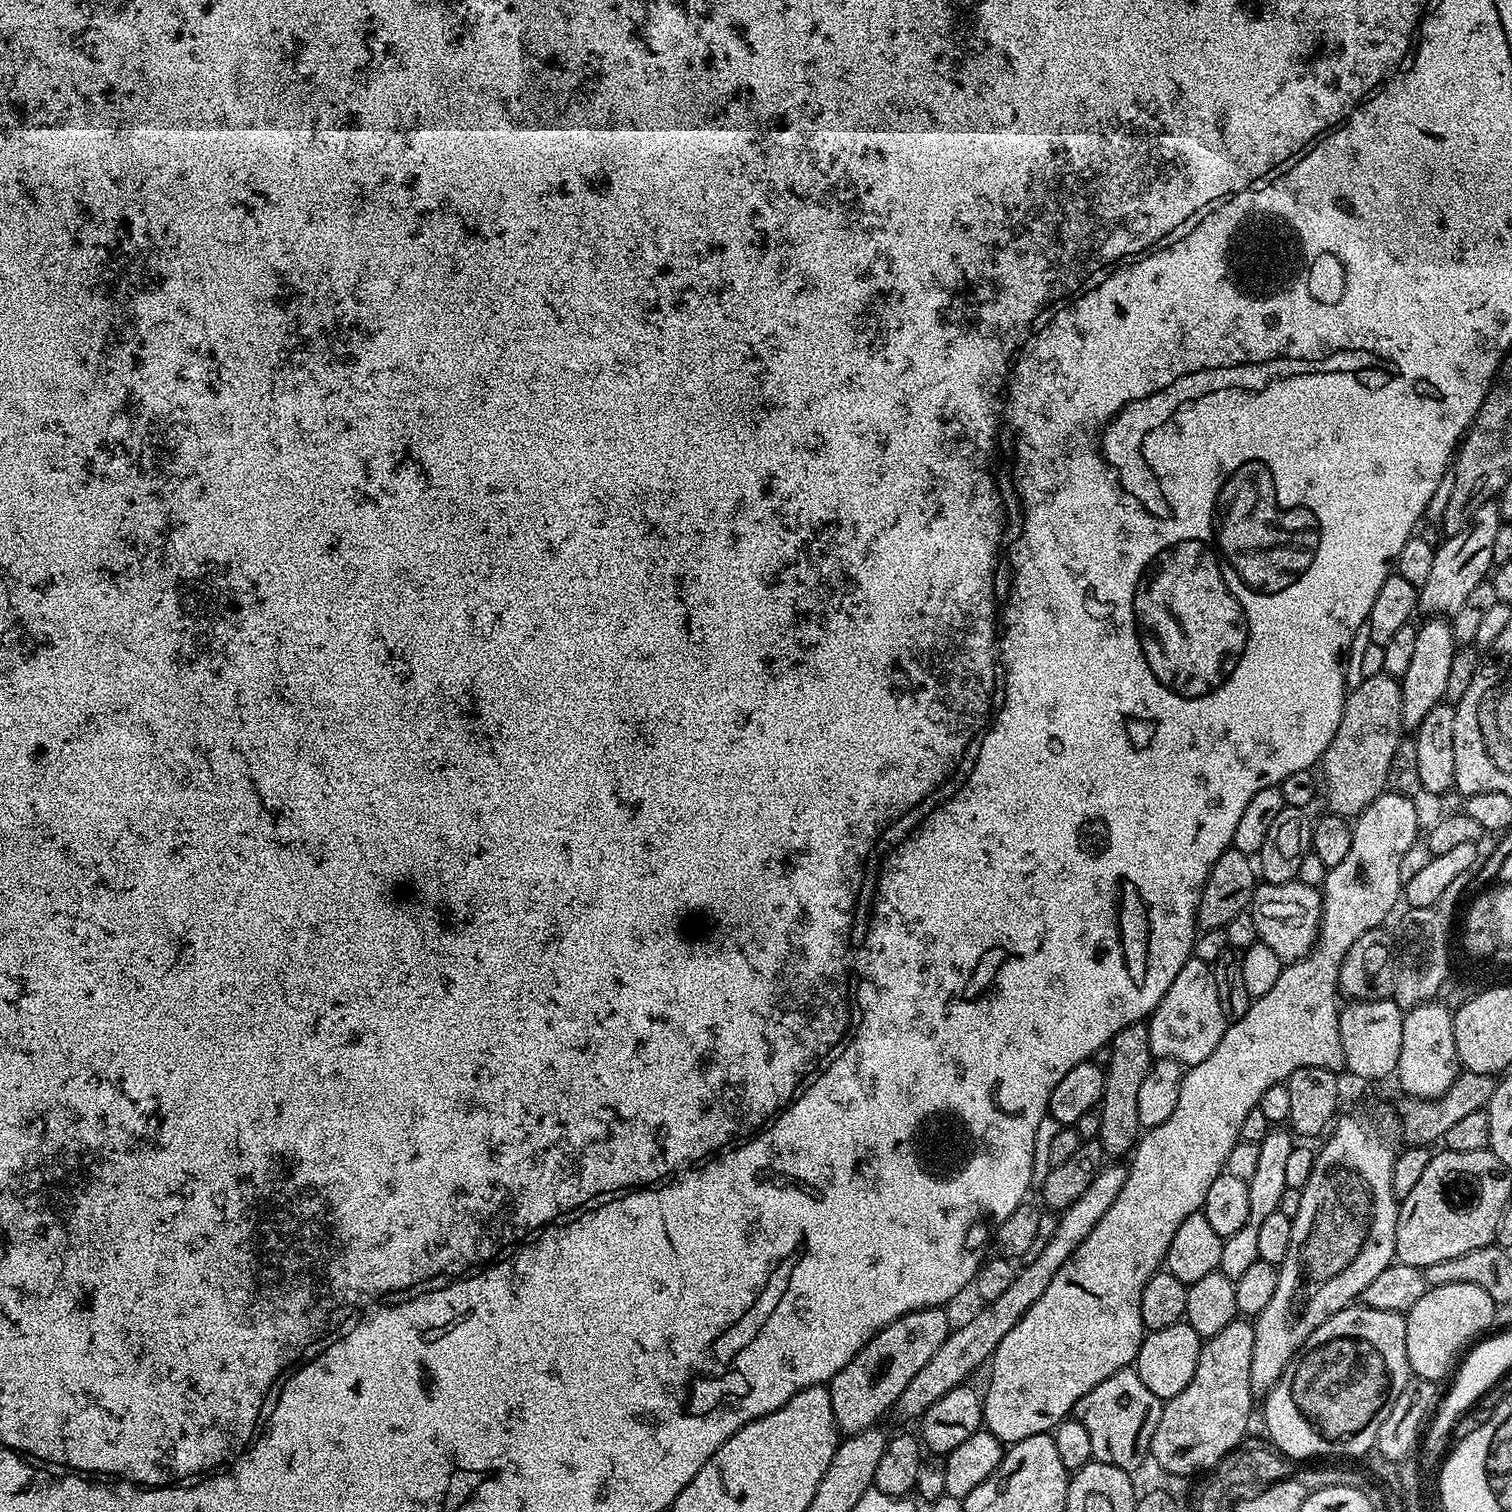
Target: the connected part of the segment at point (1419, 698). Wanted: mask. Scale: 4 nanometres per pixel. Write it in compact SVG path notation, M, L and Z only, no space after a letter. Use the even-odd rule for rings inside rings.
M1428 618L1425 621L1424 625L1421 623L1417 627L1418 638L1414 645L1414 655L1410 661L1410 667L1406 669L1406 674L1400 680L1400 689L1402 690L1402 725L1405 729L1409 728L1409 730L1419 728L1422 718L1426 718L1426 714L1430 714L1430 710L1434 710L1434 706L1438 706L1444 700L1446 681L1450 679L1450 662L1458 650L1456 639L1452 633L1452 625L1447 619Z

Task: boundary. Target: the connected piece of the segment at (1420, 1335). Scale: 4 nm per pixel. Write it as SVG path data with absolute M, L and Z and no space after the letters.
M1451 1284L1450 1286L1438 1286L1429 1288L1414 1302L1414 1306L1406 1313L1406 1354L1408 1355L1408 1367L1421 1380L1443 1381L1444 1375L1451 1373L1457 1367L1462 1353L1479 1337L1487 1333L1492 1319L1496 1316L1497 1301L1482 1290L1482 1286L1473 1284Z

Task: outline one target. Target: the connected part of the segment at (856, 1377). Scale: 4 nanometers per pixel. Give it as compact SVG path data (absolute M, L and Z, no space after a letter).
M943 1307L920 1308L890 1322L828 1381L826 1387L830 1394L830 1406L834 1406L834 1422L844 1436L877 1427L880 1419L893 1411L902 1390L910 1386L910 1378L914 1378L914 1374L918 1374L918 1370L934 1358L938 1346L946 1342L950 1323L944 1311Z

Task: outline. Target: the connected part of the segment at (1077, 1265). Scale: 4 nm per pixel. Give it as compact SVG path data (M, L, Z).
M1391 790L1381 792L1378 798L1374 798L1374 802L1370 802L1370 806L1366 806L1364 812L1355 817L1352 824L1352 841L1346 858L1342 858L1342 862L1338 862L1338 866L1328 869L1328 875L1324 878L1320 935L1316 945L1312 947L1312 954L1305 956L1303 960L1291 961L1282 970L1278 982L1274 982L1274 987L1267 994L1255 997L1250 1010L1246 1010L1246 1014L1242 1014L1240 1020L1233 1020L1227 1025L1221 1041L1214 1048L1214 1052L1183 1073L1180 1080L1180 1089L1178 1090L1177 1105L1174 1106L1173 1113L1161 1125L1147 1129L1141 1135L1130 1156L1132 1164L1127 1165L1128 1177L1122 1186L1122 1190L1118 1190L1118 1198L1114 1198L1114 1204L1106 1210L1106 1214L1102 1214L1102 1218L1098 1218L1094 1230L1090 1230L1088 1237L1078 1246L1078 1250L1072 1252L1072 1257L1060 1267L1058 1274L1054 1274L1054 1278L1050 1278L1050 1286L1046 1286L1046 1294L1042 1294L1042 1298L1038 1298L1038 1302L1034 1302L1034 1306L1030 1306L1030 1310L1026 1310L1023 1318L1015 1324L1010 1330L1010 1334L1006 1334L1006 1338L1002 1338L1002 1342L996 1347L996 1353L992 1355L990 1361L992 1381L988 1384L988 1393L985 1391L982 1396L984 1401L983 1427L987 1431L993 1432L999 1438L1001 1444L1011 1446L1018 1443L1022 1438L1030 1438L1034 1434L1051 1433L1056 1425L1075 1409L1077 1402L1086 1394L1090 1394L1090 1390L1094 1390L1094 1386L1098 1386L1098 1382L1106 1382L1106 1378L1110 1378L1110 1374L1129 1367L1135 1361L1146 1335L1146 1329L1142 1322L1142 1310L1140 1309L1142 1290L1146 1286L1146 1282L1150 1282L1153 1274L1161 1271L1168 1254L1168 1247L1178 1230L1178 1226L1182 1226L1182 1222L1186 1222L1186 1218L1190 1214L1203 1209L1206 1190L1210 1190L1214 1178L1218 1178L1221 1172L1225 1171L1226 1158L1230 1158L1230 1150L1234 1150L1234 1146L1240 1140L1242 1121L1246 1119L1246 1114L1250 1114L1250 1110L1257 1107L1262 1094L1265 1094L1270 1086L1285 1083L1288 1076L1294 1074L1296 1068L1318 1066L1335 1073L1339 1073L1344 1068L1342 1038L1340 1037L1340 1008L1338 1003L1336 1004L1342 958L1346 958L1346 950L1350 950L1350 946L1354 942L1358 942L1358 938L1362 938L1362 934L1366 934L1371 928L1381 927L1385 923L1383 920L1391 914L1396 899L1398 901L1401 899L1402 875L1400 876L1400 867L1404 864L1404 855L1411 850L1412 843L1416 840L1416 831L1419 828L1420 816L1416 813L1415 802L1410 797L1399 796L1398 793L1391 792Z

